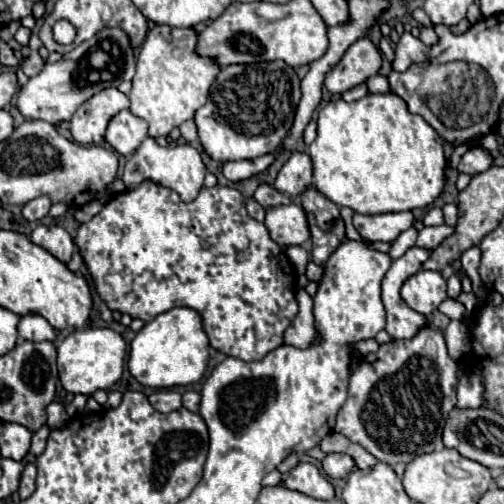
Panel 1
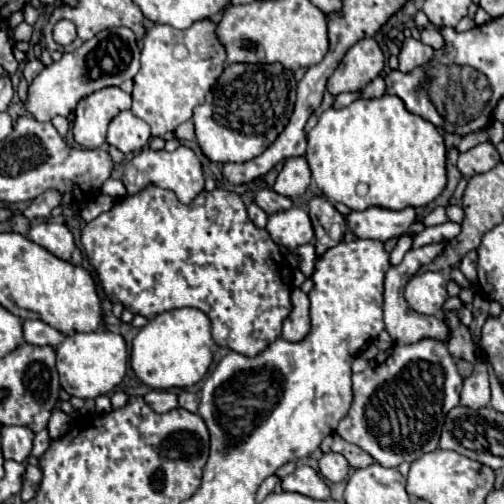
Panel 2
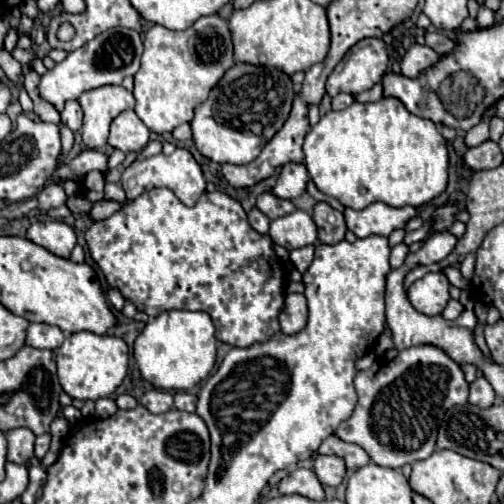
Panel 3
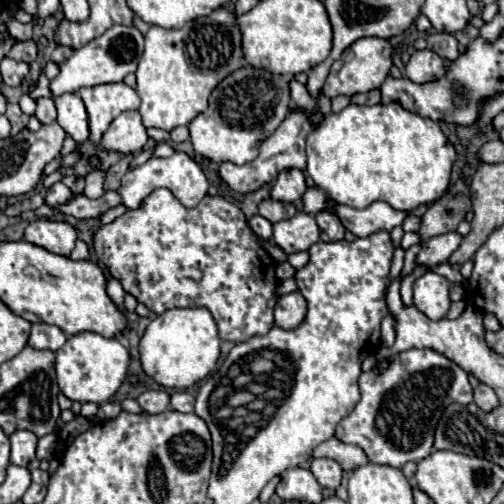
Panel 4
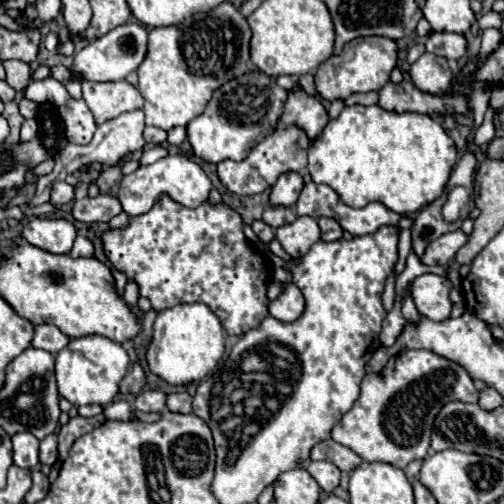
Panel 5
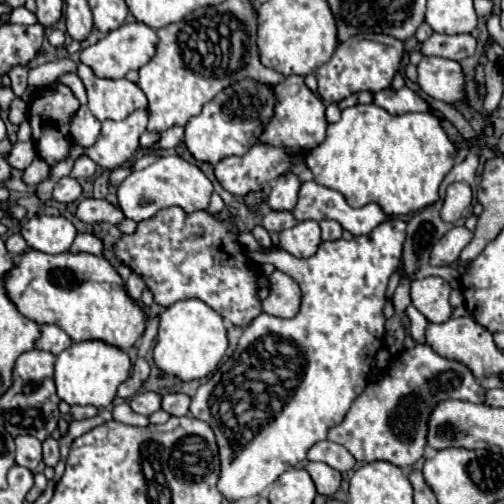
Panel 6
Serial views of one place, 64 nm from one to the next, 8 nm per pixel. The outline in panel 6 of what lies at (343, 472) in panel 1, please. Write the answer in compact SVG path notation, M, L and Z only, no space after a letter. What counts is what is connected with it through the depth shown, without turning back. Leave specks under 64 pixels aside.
M308 462L306 472L314 480L318 494L322 494L322 496L334 496L336 490L340 488L340 480L342 480L340 472L324 462Z

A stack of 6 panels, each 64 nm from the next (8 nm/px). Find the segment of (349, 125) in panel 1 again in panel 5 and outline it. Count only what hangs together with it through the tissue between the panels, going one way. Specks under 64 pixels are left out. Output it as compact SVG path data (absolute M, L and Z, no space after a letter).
M346 106L338 118L328 120L322 134L310 140L308 146L308 170L316 184L330 186L338 198L352 208L382 202L402 216L418 212L444 192L456 160L458 152L452 138L434 118L412 112L388 112L380 106Z

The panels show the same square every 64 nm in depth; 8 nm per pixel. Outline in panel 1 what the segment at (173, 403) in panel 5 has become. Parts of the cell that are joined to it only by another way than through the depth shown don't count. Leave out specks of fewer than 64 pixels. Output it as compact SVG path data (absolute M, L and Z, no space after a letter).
M194 390L184 392L184 396L182 396L182 404L184 404L184 408L188 408L190 412L198 412L198 406L200 406L200 394L194 392Z

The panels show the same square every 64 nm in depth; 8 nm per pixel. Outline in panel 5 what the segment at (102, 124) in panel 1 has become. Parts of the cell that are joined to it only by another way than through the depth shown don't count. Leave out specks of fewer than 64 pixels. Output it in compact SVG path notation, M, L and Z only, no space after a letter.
M84 80L82 98L88 104L96 124L104 124L106 120L120 116L122 112L138 110L144 104L144 98L138 92L138 88L128 84L126 80L100 82L100 84Z

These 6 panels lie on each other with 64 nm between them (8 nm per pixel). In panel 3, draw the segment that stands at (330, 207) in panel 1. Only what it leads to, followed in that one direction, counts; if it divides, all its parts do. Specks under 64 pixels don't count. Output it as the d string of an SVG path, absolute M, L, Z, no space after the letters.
M316 202L312 214L318 226L318 242L320 244L338 244L344 240L346 222L342 212L334 210L328 202Z

